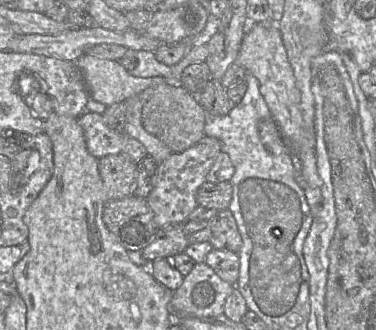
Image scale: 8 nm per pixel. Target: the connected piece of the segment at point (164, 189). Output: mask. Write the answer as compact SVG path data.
M204 136L192 147L183 152L173 152L159 164L153 189L146 198L159 229L171 224L181 224L198 207L197 191L207 182L206 177L221 153L221 142L214 137Z

